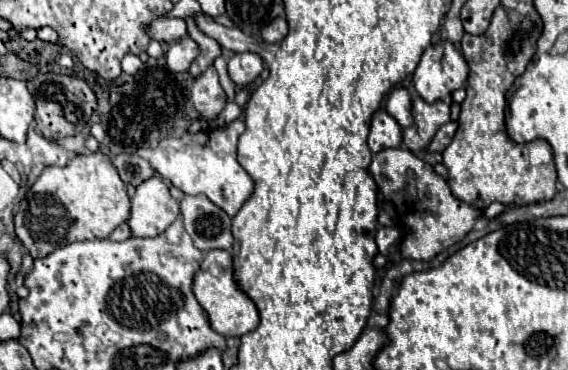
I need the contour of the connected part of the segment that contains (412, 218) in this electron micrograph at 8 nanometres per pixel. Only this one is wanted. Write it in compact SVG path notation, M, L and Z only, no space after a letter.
M392 148L374 154L370 172L382 190L384 198L392 200L398 208L398 220L408 228L406 238L402 242L402 254L412 260L430 260L444 248L462 240L474 226L480 216L480 210L474 210L466 202L452 196L448 182L434 172L434 168L420 158L416 158L410 150Z

